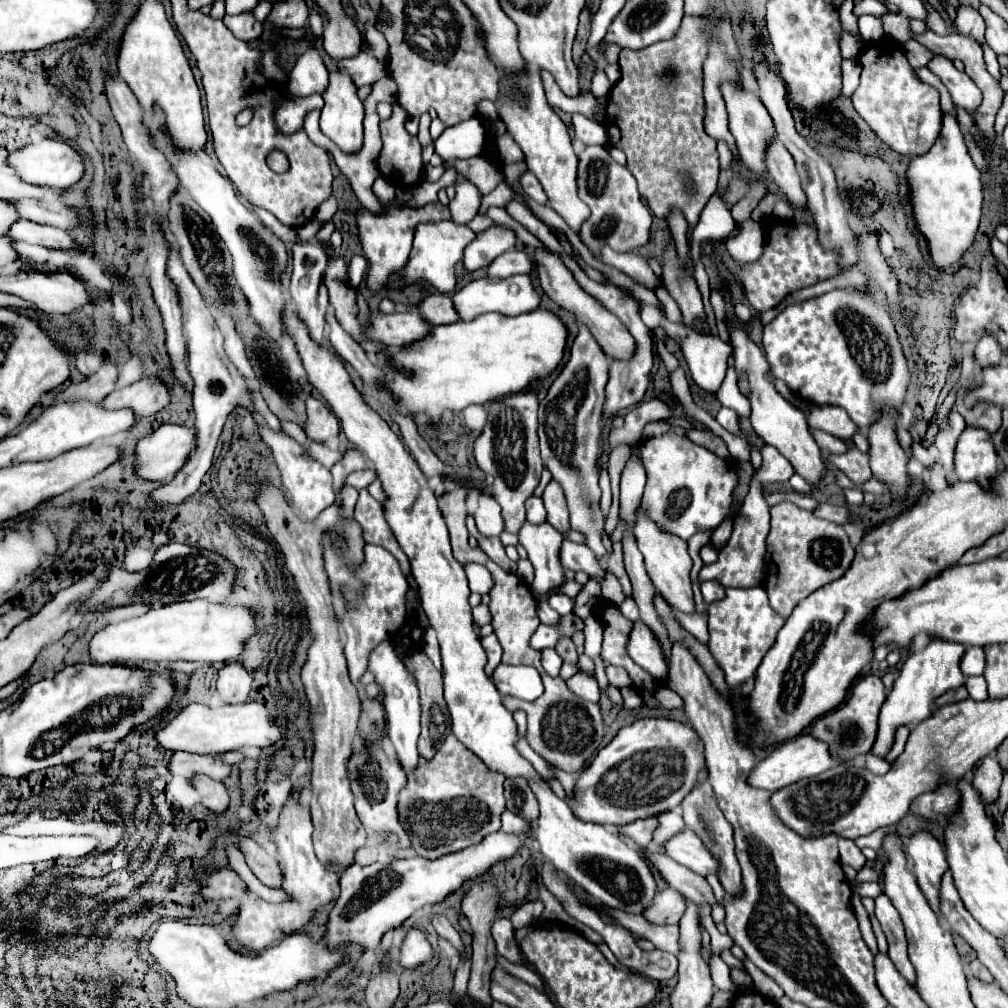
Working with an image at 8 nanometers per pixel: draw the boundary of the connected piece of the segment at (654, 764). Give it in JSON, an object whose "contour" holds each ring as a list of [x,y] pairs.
{"contour":[[[640,719],[622,727],[582,771],[574,795],[566,797],[578,819],[626,825],[674,809],[696,785],[704,769],[704,747],[690,725],[672,719]]]}

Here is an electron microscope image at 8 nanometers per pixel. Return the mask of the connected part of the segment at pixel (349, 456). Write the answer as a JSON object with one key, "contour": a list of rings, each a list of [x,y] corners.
{"contour":[[[346,449],[346,453],[342,455],[342,459],[330,469],[330,471],[332,471],[334,491],[338,493],[338,491],[342,489],[344,479],[346,479],[350,473],[360,471],[360,469],[364,469],[364,467],[368,467],[364,455],[362,455],[358,449]]]}

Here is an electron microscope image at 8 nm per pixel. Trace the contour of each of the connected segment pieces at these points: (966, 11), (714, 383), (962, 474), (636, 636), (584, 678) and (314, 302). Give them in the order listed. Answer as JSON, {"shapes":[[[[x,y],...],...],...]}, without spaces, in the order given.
{"shapes":[[[[960,3],[958,11],[956,11],[954,25],[960,29],[962,35],[972,37],[976,41],[984,41],[984,29],[986,29],[986,25],[984,25],[984,19],[982,19],[982,15],[978,13],[976,7]]],[[[636,299],[636,303],[640,305],[640,317],[644,319],[644,323],[646,323],[650,329],[656,327],[656,325],[662,325],[662,327],[666,329],[668,337],[672,337],[672,339],[680,345],[682,355],[684,355],[684,359],[686,359],[686,363],[688,363],[688,369],[690,369],[690,375],[692,375],[694,383],[696,383],[698,387],[702,387],[704,391],[716,393],[716,391],[720,389],[724,377],[726,377],[728,355],[730,355],[732,347],[726,345],[718,335],[698,335],[696,331],[688,331],[688,327],[684,327],[684,325],[680,325],[680,323],[670,323],[664,315],[660,315],[660,311],[658,311],[656,307],[646,305],[646,303],[642,303],[640,299]]],[[[964,429],[956,445],[954,467],[960,481],[974,481],[986,491],[992,491],[992,481],[998,475],[998,457],[984,429]]],[[[636,621],[634,623],[634,627],[632,627],[630,635],[628,635],[626,651],[654,679],[662,681],[662,679],[668,677],[668,665],[664,661],[664,655],[660,651],[660,645],[654,639],[652,631],[642,621]]],[[[576,673],[576,675],[572,675],[572,677],[566,681],[566,685],[568,685],[568,689],[570,689],[574,695],[578,695],[578,697],[582,697],[582,699],[586,699],[586,701],[592,701],[592,703],[598,703],[598,701],[600,701],[600,695],[602,695],[602,693],[600,693],[600,687],[598,687],[598,683],[596,683],[594,677]]],[[[316,241],[308,243],[298,243],[292,247],[292,263],[294,263],[294,273],[290,281],[290,295],[292,301],[296,303],[296,315],[306,323],[310,337],[316,343],[322,343],[324,339],[324,313],[328,309],[328,289],[324,283],[324,271],[330,263],[330,253],[328,247]]]]}

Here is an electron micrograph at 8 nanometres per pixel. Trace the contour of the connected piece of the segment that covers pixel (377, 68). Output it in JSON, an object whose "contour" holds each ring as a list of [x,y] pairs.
{"contour":[[[360,53],[354,59],[342,59],[338,63],[338,69],[346,71],[346,75],[352,77],[352,83],[356,83],[356,87],[372,85],[386,75],[384,63],[368,53]]]}

